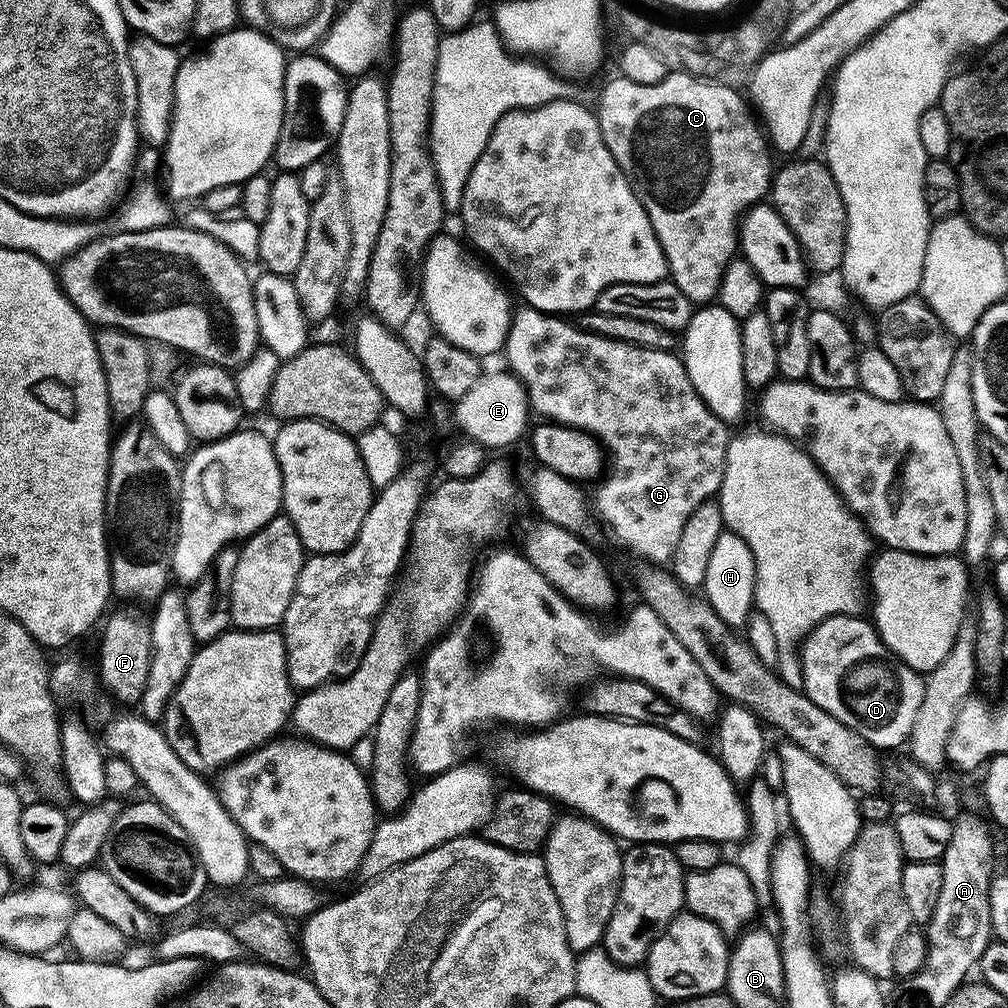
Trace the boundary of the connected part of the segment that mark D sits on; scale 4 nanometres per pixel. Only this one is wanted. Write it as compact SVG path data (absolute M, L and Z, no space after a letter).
M835 616L822 622L808 635L799 653L804 671L803 691L819 708L826 710L826 714L838 718L838 722L866 738L873 748L904 748L922 709L926 680L886 647L871 619L864 619L860 616Z

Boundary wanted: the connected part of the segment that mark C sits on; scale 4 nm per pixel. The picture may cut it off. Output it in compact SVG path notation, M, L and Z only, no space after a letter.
M684 70L681 72L673 71L662 82L658 82L658 86L638 86L638 82L630 82L623 78L615 79L605 86L604 93L600 96L598 115L602 138L606 142L610 154L614 154L618 166L626 174L638 202L642 202L642 206L654 226L654 234L668 259L671 283L676 284L678 290L682 290L682 294L686 294L686 298L690 298L692 305L711 305L719 297L726 270L737 259L740 246L740 225L748 209L755 208L757 204L765 203L772 191L774 167L772 168L772 156L768 153L769 137L766 135L765 129L758 123L749 101L743 96L744 101L737 89L724 88L720 84L713 84Z

